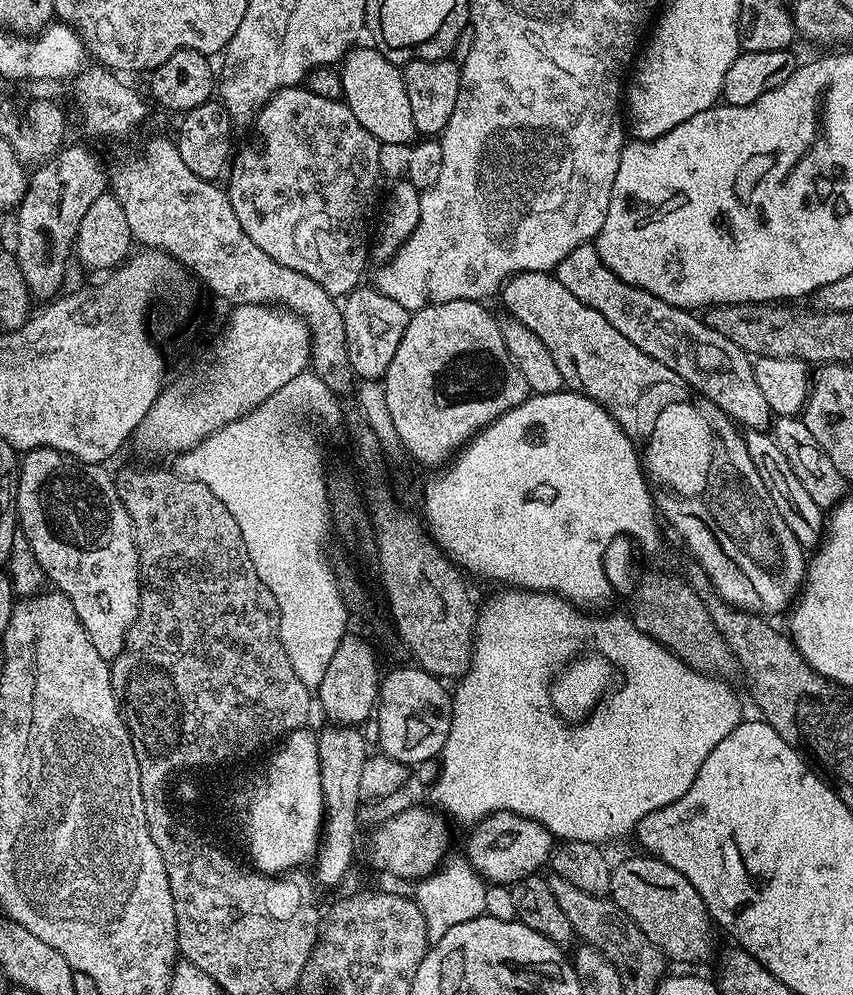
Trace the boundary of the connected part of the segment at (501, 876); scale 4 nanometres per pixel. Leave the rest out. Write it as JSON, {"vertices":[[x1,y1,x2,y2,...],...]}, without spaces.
{"vertices":[[494,812,473,829,466,846,470,865,489,883,505,886,535,875,551,859,556,840,537,820,513,812]]}

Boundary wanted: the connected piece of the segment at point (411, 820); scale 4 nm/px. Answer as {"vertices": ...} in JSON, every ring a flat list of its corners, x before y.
{"vertices":[[410,808,380,825,368,842,369,862,376,869,400,878,421,880,432,875,444,862,448,844,447,821,439,813,432,812,424,808]]}

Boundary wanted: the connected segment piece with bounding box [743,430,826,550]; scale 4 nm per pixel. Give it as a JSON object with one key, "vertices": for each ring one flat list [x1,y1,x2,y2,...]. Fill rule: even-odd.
{"vertices":[[748,430,743,433,746,450,750,450,750,458,754,458,754,466,758,466,758,474,762,474,762,482,766,482,766,490,770,490,770,498,774,498,774,506,778,506,778,514,790,530,794,530,794,538,812,550,821,543,826,532,826,512,810,498,809,491,802,486,797,474,790,466,786,454,776,444,776,437,764,430]]}

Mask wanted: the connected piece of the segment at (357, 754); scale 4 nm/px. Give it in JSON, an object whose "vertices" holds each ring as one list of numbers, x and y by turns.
{"vertices":[[327,726,318,732,320,765,322,766,322,794,324,795,324,826,320,850,314,861,314,880,317,885,325,884,332,888,344,880,352,855,356,852,356,815,360,812,362,801,359,787,363,764,369,758,370,749,364,736,356,726]]}

